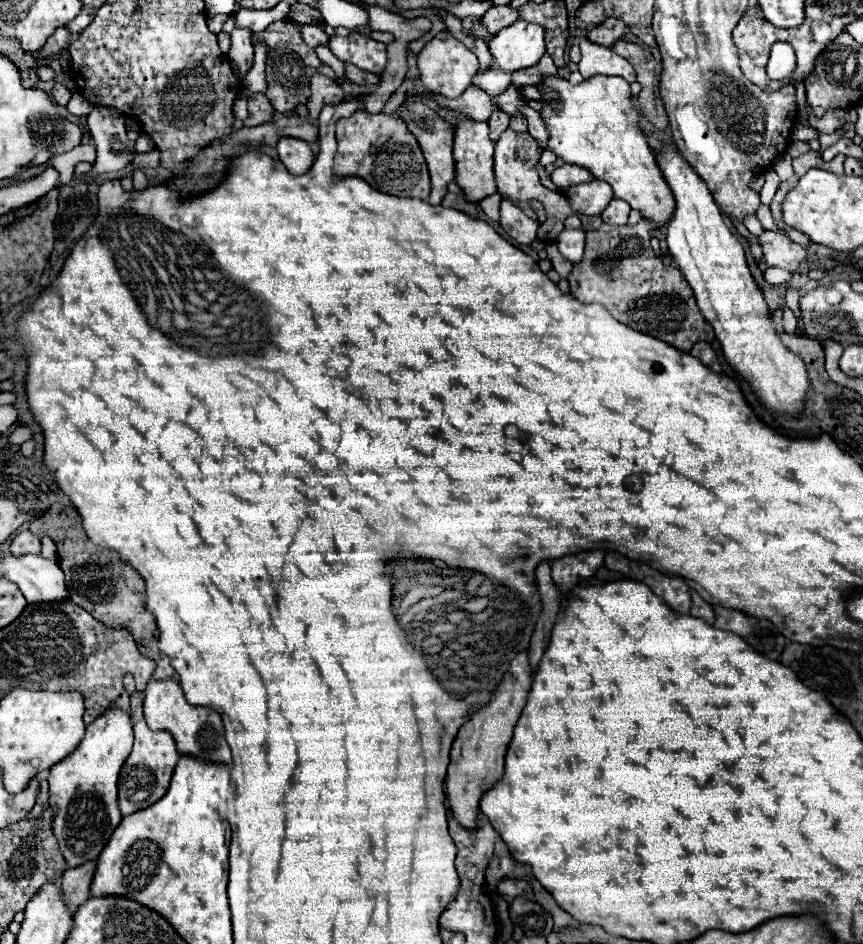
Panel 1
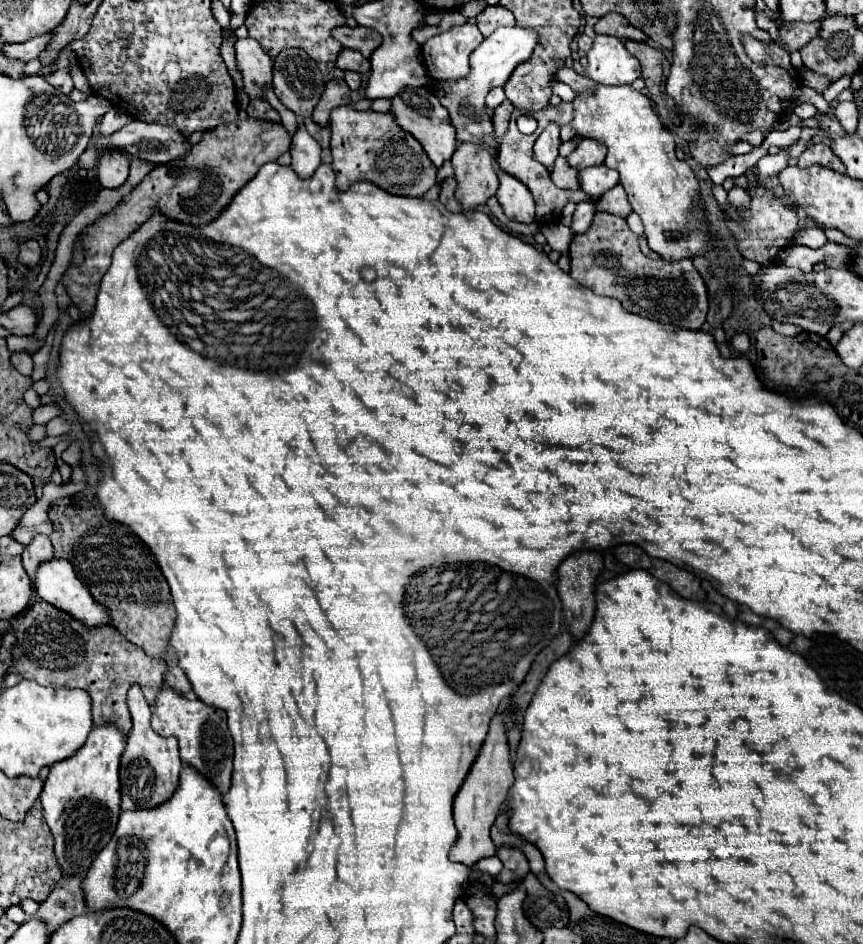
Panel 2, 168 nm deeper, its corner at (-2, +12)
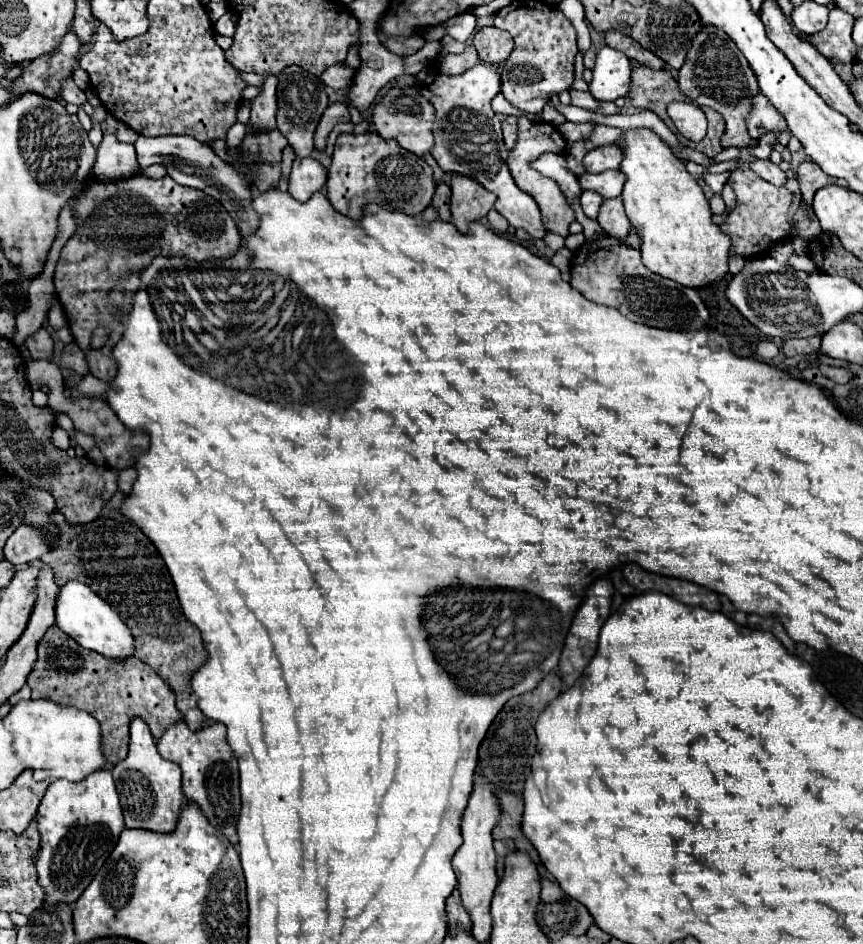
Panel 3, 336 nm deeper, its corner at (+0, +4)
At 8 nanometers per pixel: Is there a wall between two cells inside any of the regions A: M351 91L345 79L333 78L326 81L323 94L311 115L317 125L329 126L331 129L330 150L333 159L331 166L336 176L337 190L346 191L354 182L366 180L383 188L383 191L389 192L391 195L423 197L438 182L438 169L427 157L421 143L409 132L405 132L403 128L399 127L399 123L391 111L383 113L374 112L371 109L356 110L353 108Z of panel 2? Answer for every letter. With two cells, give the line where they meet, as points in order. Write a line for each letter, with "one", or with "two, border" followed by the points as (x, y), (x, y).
A: two, border (351, 105), (338, 105), (335, 107), (329, 114), (328, 125)

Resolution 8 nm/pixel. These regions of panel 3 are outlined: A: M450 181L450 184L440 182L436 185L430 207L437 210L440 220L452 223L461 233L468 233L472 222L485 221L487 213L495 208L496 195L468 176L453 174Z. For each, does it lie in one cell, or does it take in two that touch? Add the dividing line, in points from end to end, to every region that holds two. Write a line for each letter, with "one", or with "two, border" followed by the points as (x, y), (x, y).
A: two, border (449, 184), (451, 190), (449, 210), (452, 222)

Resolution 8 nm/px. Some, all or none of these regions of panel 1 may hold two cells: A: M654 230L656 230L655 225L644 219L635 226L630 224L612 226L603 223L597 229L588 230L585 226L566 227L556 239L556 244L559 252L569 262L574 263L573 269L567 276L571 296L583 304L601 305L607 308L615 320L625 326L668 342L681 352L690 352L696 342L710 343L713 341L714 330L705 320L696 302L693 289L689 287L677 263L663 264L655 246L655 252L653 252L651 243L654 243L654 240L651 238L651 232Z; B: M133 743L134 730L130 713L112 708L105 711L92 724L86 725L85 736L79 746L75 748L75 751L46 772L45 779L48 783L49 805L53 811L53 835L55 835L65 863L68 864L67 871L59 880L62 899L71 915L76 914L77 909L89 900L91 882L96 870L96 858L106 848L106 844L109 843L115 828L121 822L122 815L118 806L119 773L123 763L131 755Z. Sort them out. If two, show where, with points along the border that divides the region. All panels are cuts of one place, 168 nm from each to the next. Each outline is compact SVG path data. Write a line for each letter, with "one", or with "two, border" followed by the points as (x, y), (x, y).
A: two, border (587, 230), (585, 232), (582, 256), (574, 263)
B: two, border (95, 860), (91, 859), (79, 866), (68, 867)

